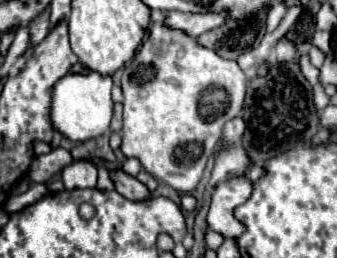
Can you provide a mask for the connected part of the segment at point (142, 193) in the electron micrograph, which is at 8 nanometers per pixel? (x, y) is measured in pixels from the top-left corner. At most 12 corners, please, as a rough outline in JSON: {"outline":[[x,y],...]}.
{"outline":[[112,170],[116,190],[128,200],[150,198],[148,188],[124,170]]}

